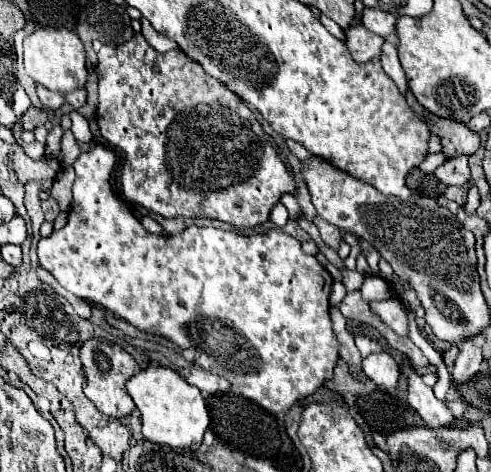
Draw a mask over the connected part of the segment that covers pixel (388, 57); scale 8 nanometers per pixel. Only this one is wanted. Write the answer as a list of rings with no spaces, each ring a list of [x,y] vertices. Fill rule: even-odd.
[[[384,42],[380,60],[382,60],[382,68],[384,68],[384,72],[386,72],[386,74],[388,74],[388,76],[394,80],[394,84],[398,86],[398,90],[400,90],[402,94],[406,94],[408,86],[406,86],[404,70],[402,70],[402,66],[400,66],[400,60],[398,60],[396,46],[394,46],[394,44],[388,44],[388,42]]]

